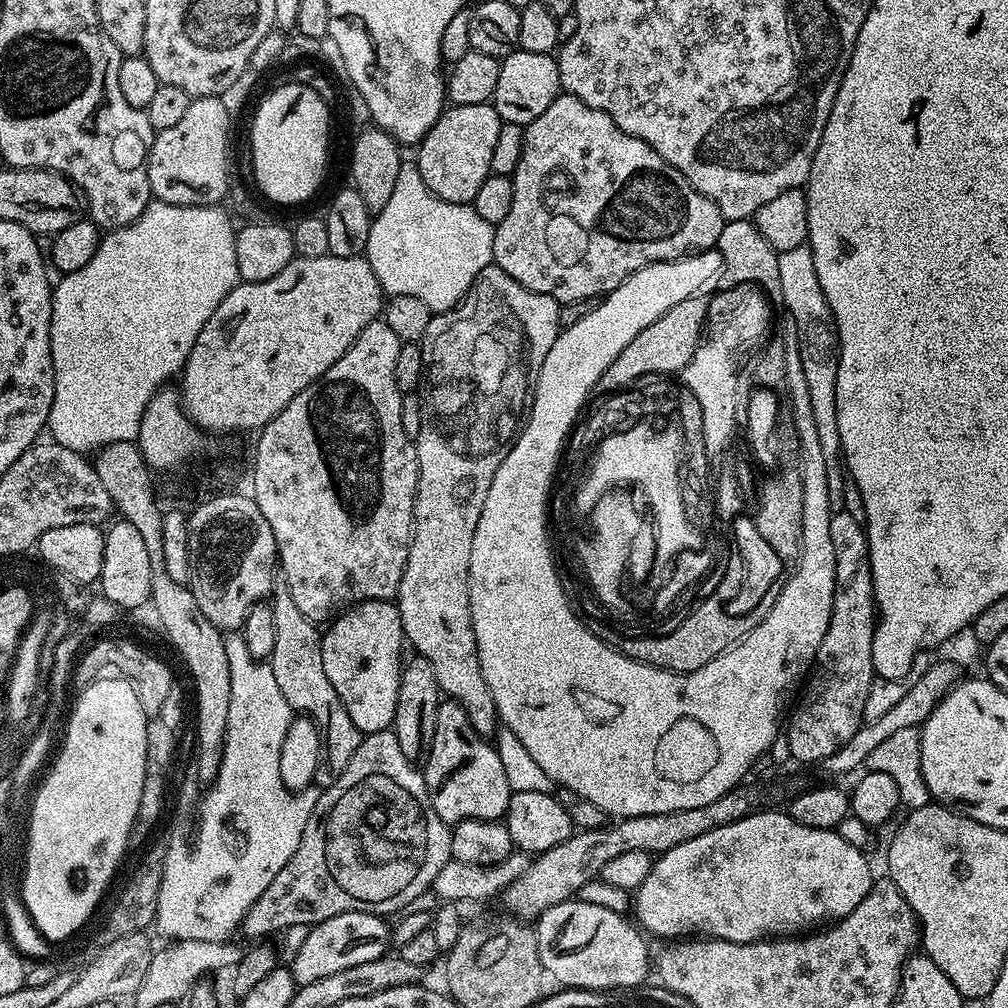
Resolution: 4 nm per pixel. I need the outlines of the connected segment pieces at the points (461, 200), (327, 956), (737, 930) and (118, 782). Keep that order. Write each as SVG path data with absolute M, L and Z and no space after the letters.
M491 103L474 106L458 106L452 104L441 112L438 122L424 135L418 145L420 153L414 157L416 169L420 172L420 180L435 196L446 202L455 204L471 204L474 194L478 194L478 186L486 182L490 174L490 157L498 139L498 130L502 121Z
M348 911L346 914L335 915L334 918L313 925L307 932L296 952L296 958L290 963L290 971L297 985L309 984L329 974L346 970L349 966L372 962L374 958L385 955L390 948L389 921L371 912Z
M757 810L738 822L718 826L718 830L710 830L710 834L702 834L699 838L690 838L690 842L682 842L682 846L674 846L674 850L659 853L655 857L646 882L642 882L642 886L635 889L634 912L636 908L636 916L634 915L634 920L645 933L653 932L656 936L672 936L668 938L688 938L693 934L699 934L704 938L729 940L739 944L749 944L755 940L769 938L788 938L793 934L815 929L825 922L842 919L854 910L854 906L858 906L858 902L862 902L862 898L866 898L866 894L874 883L874 875L872 876L872 868L868 865L868 860L864 855L865 853L861 849L850 846L850 842L846 842L846 838L842 838L839 831L814 830L810 826L802 826L802 822L794 822L794 818L790 818L787 811L784 810L780 810L780 812Z
M124 680L114 682L102 682L96 684L96 688L86 690L84 700L80 700L76 711L76 720L70 722L70 735L68 736L68 752L62 753L60 764L55 764L54 770L47 770L52 780L44 784L44 792L36 790L36 799L32 802L32 810L28 821L29 844L30 844L30 867L28 867L28 884L24 891L24 902L29 914L33 918L37 929L49 941L52 936L62 936L67 934L72 928L76 928L77 922L84 920L86 906L94 903L95 896L100 896L100 888L103 885L111 885L116 872L116 867L120 864L124 852L129 851L128 839L132 833L132 828L136 824L138 806L142 798L142 786L144 785L144 775L146 774L146 730L148 729L149 716L142 710L142 702L138 702L138 694Z

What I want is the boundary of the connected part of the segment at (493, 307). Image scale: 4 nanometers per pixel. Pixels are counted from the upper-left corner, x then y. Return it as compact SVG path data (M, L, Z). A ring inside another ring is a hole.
M489 266L478 274L478 278L474 278L470 290L456 307L433 315L430 326L426 326L426 334L418 341L424 367L420 406L422 426L420 433L414 437L420 485L416 487L412 515L412 542L408 545L402 582L394 600L400 609L405 641L411 647L413 644L418 655L430 662L441 693L447 699L460 703L474 730L485 738L497 731L498 717L494 698L490 698L490 686L486 686L486 678L482 678L482 666L478 662L468 593L470 550L474 546L474 530L478 530L478 518L482 514L490 482L494 482L498 466L502 466L506 454L520 435L532 407L542 362L546 362L550 346L554 346L562 331L560 312L562 305L553 296L526 290L526 286L514 282L510 274Z

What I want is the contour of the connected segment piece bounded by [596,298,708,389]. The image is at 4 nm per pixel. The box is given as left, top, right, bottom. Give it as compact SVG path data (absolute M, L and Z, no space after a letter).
M699 299L683 300L678 302L678 306L670 306L670 310L666 310L666 314L658 318L658 322L646 326L646 330L642 330L642 334L638 334L638 338L634 338L634 342L630 342L630 346L626 346L626 350L622 350L622 354L618 354L614 362L610 362L602 378L598 378L597 388L621 389L622 384L633 376L639 376L640 372L680 368L680 364L684 364L688 356L694 356L694 350L700 344L704 320L708 316L708 300Z

